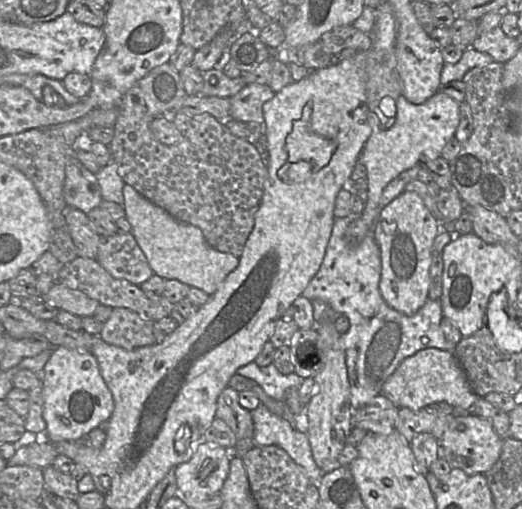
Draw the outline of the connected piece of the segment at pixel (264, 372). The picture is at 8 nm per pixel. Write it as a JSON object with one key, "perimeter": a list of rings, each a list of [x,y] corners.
{"perimeter":[[[255,362],[240,367],[236,374],[254,380],[267,396],[279,401],[284,401],[288,389],[298,389],[304,381],[304,378],[294,372],[283,375],[273,364],[260,367]]]}

